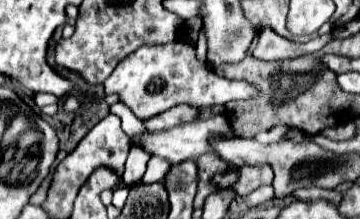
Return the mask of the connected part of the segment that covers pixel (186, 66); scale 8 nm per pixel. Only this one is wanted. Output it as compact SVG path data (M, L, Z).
M183 28L179 30L177 40L161 46L141 46L139 50L123 58L103 86L105 94L117 94L119 100L129 106L141 120L151 118L177 104L189 104L195 108L223 106L231 100L251 98L257 92L253 84L219 78L207 64L201 64L195 58L195 48L185 42Z

